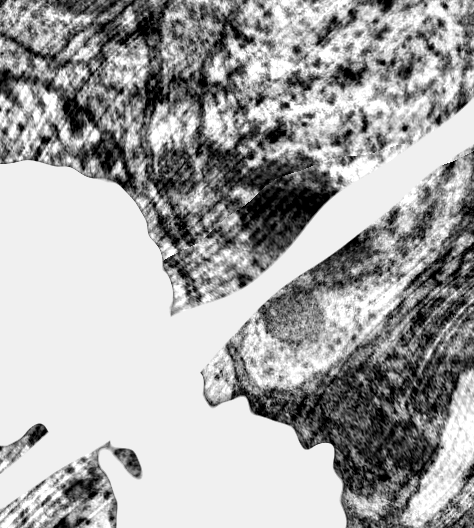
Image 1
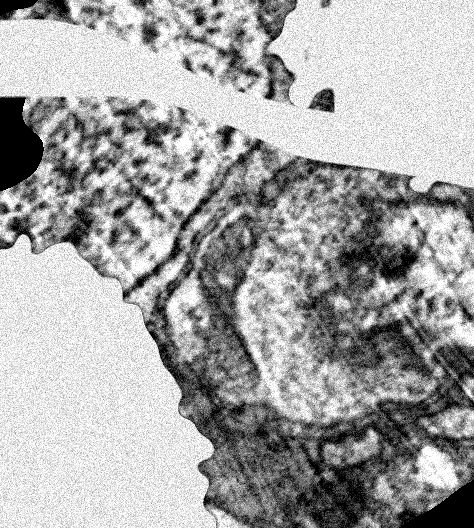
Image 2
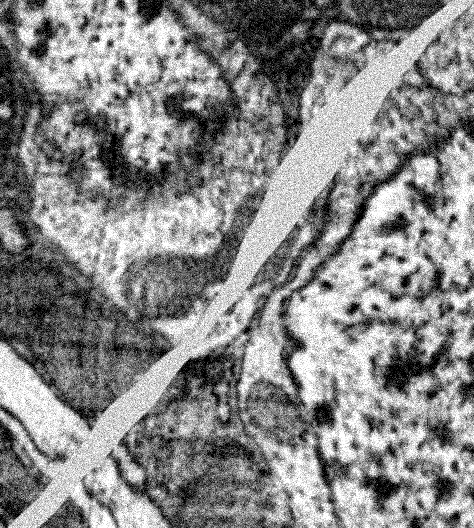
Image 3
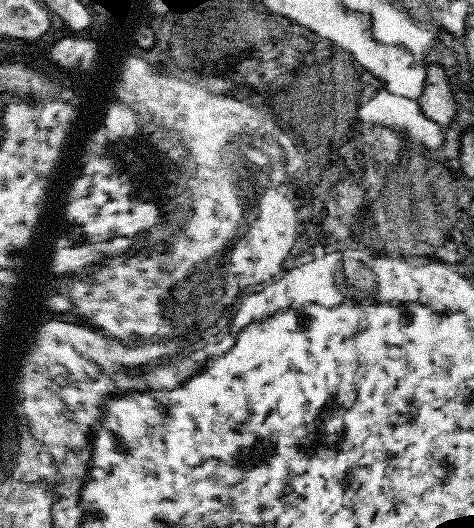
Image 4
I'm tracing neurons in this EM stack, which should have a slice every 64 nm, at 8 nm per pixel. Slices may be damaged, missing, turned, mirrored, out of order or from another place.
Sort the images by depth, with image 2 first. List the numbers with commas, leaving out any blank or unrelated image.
2, 3, 4, 1

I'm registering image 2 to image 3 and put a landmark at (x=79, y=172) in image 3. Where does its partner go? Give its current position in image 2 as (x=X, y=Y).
(x=374, y=374)

